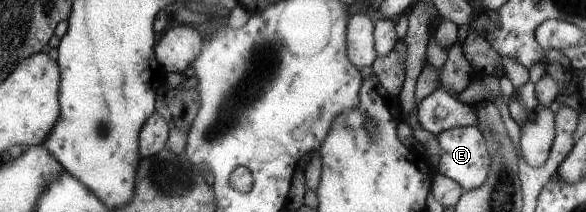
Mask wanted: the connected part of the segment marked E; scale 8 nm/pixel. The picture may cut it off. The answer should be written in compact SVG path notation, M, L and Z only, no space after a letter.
M456 126L436 135L440 147L438 165L435 172L456 180L462 189L478 187L486 178L489 166L487 145L476 126Z

